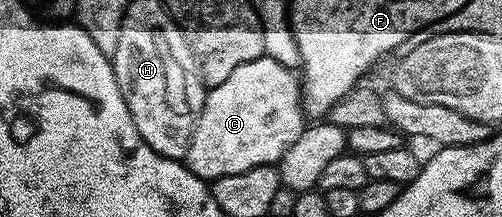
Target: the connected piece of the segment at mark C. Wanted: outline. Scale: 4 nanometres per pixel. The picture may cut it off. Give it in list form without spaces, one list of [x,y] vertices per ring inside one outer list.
[[[268,57],[247,61],[247,65],[239,65],[239,69],[234,69],[223,85],[208,88],[201,117],[193,127],[191,145],[183,162],[191,173],[206,181],[228,177],[230,173],[247,173],[247,169],[277,165],[306,126],[298,76],[290,68],[279,65],[279,61]]]

